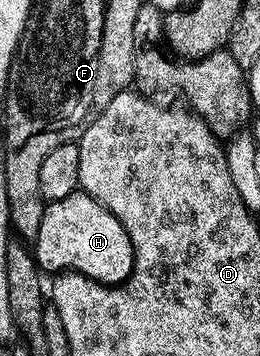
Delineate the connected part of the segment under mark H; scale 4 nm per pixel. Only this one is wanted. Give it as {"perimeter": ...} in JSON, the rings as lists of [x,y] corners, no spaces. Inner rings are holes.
{"perimeter":[[[81,191],[63,201],[47,204],[32,253],[39,270],[53,275],[79,273],[107,287],[124,285],[134,274],[134,244],[124,223],[120,223],[120,219],[116,219],[116,215],[96,199]]]}

